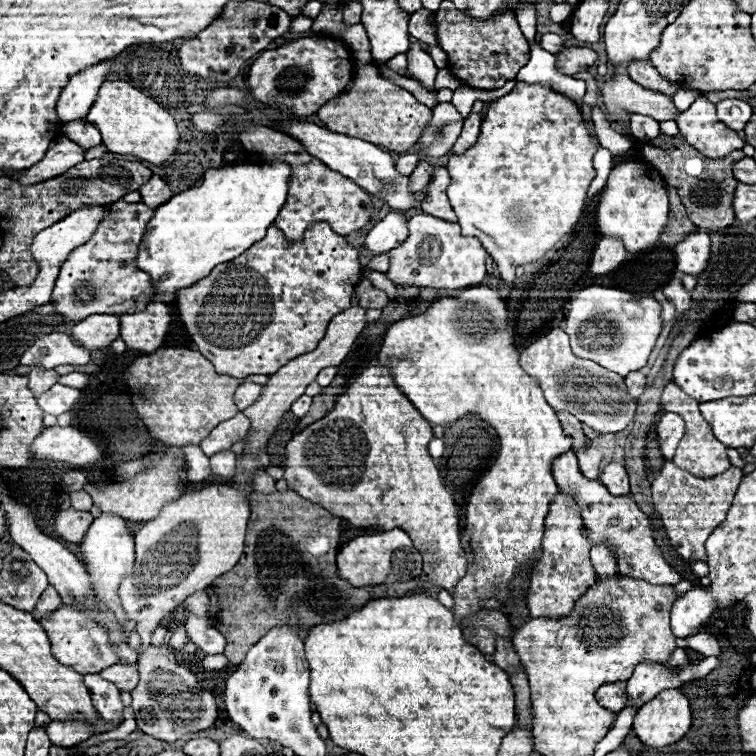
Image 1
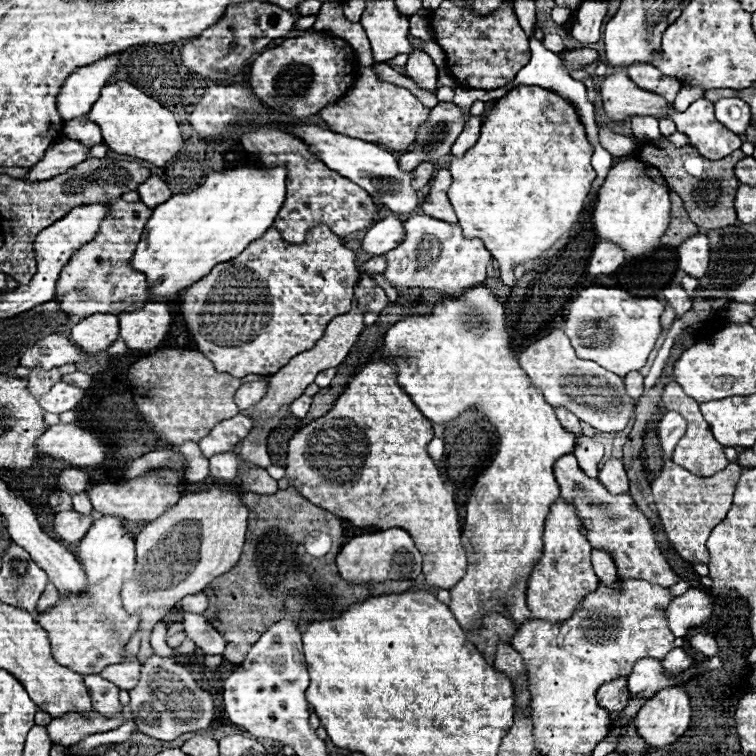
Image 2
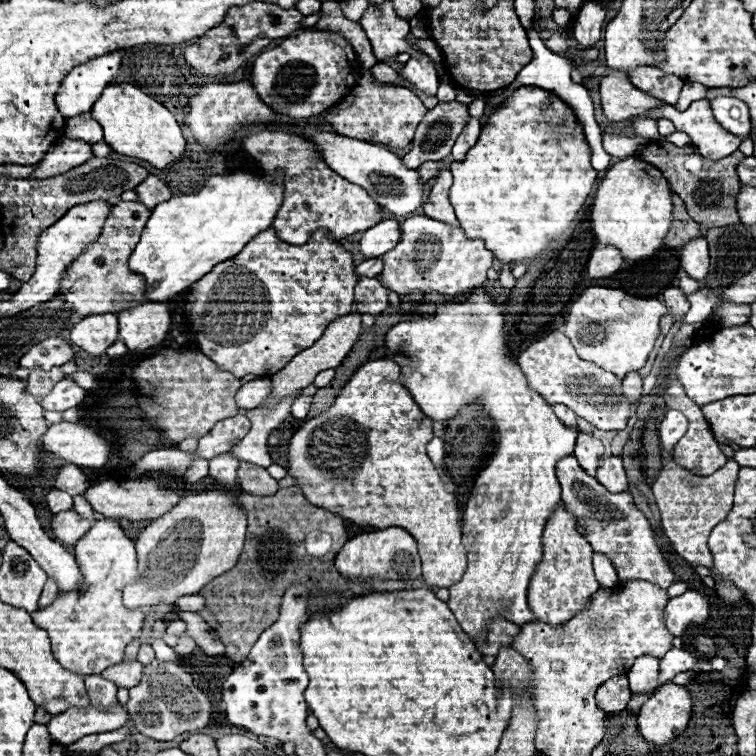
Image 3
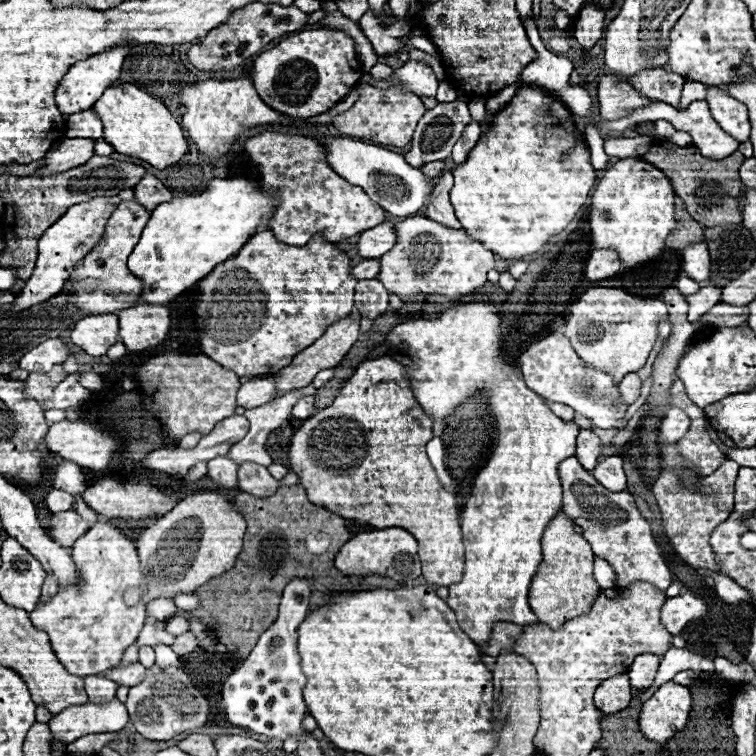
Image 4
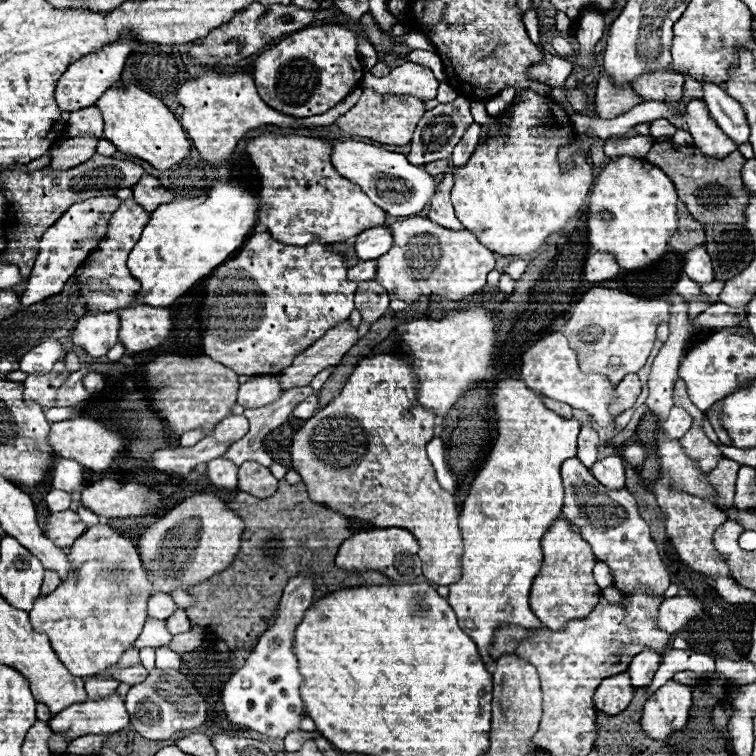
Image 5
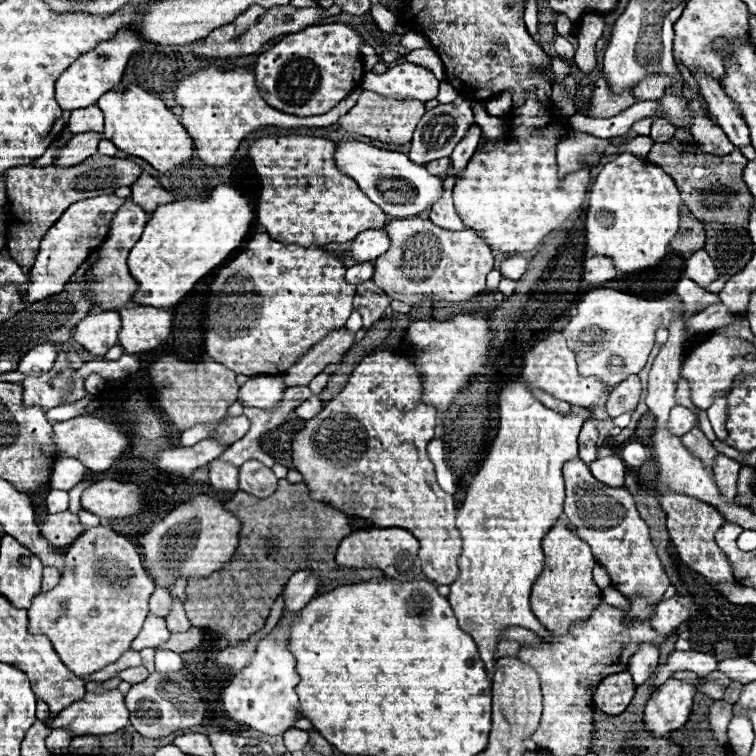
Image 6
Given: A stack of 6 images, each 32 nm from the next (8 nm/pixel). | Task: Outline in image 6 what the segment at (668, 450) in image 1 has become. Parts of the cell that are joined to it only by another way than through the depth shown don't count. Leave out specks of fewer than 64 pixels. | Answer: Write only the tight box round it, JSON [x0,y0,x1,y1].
[668,406,696,436]

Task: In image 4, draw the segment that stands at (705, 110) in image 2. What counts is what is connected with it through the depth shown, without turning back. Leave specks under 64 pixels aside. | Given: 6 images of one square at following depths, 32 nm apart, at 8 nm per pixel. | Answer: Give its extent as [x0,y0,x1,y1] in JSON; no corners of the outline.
[596,100,738,160]

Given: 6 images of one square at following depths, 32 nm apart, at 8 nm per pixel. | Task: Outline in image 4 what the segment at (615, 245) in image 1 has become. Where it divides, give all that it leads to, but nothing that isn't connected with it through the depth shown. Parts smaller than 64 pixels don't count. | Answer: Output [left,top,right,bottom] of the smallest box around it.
[586,250,620,280]

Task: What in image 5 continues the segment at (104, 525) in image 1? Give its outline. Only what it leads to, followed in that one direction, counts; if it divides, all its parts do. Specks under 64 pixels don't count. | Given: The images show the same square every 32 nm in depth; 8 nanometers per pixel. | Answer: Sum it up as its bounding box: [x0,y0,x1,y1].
[30,524,150,676]

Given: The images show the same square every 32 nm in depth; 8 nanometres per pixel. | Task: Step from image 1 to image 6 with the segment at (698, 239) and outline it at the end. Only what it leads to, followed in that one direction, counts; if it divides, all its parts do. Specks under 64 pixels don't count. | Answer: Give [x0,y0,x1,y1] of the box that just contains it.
[684,248,718,286]

